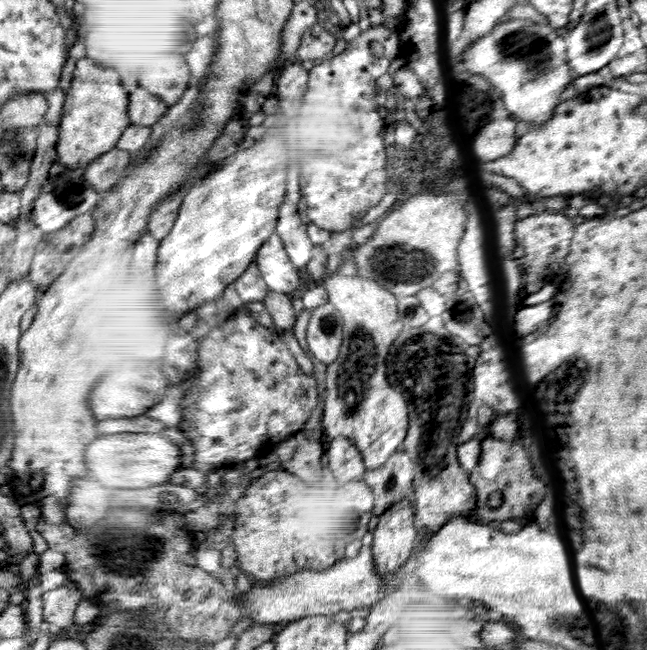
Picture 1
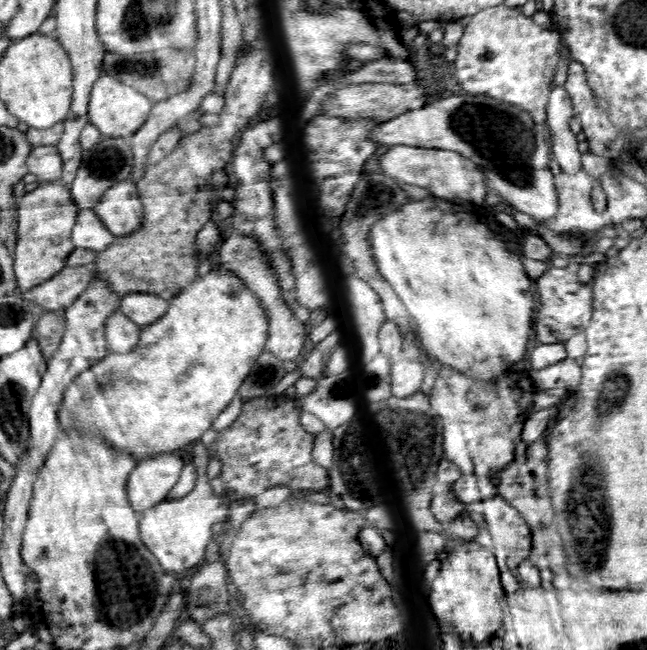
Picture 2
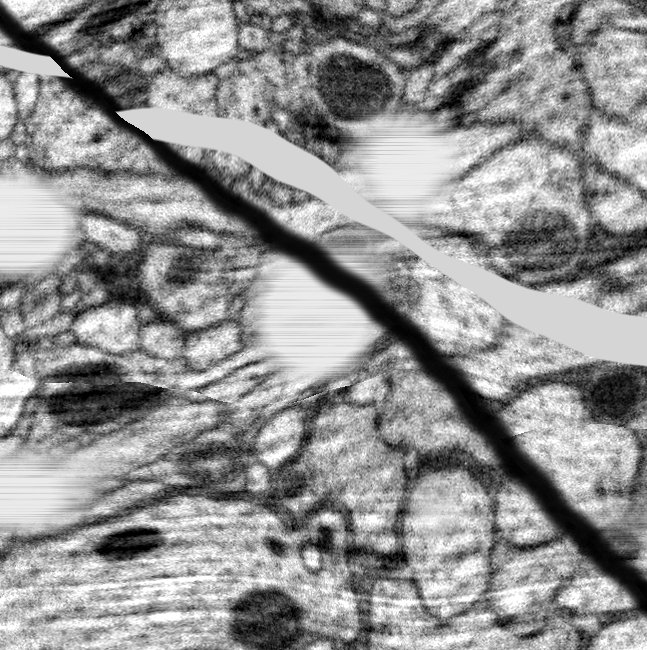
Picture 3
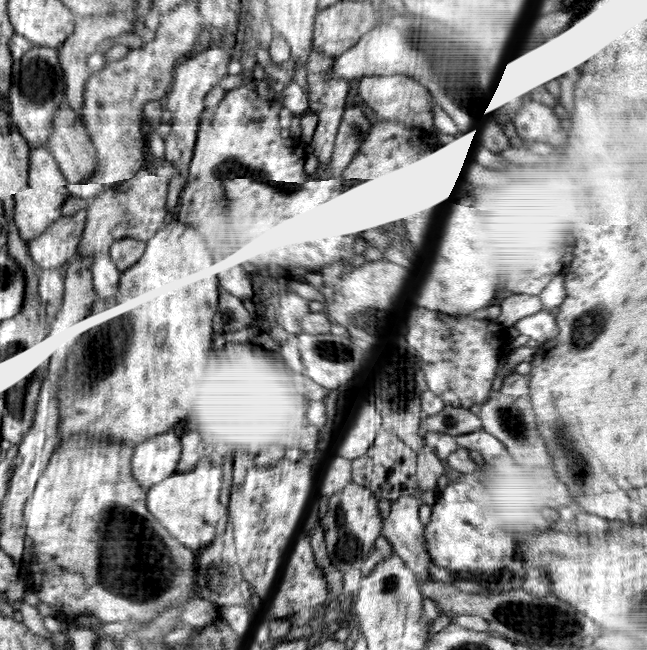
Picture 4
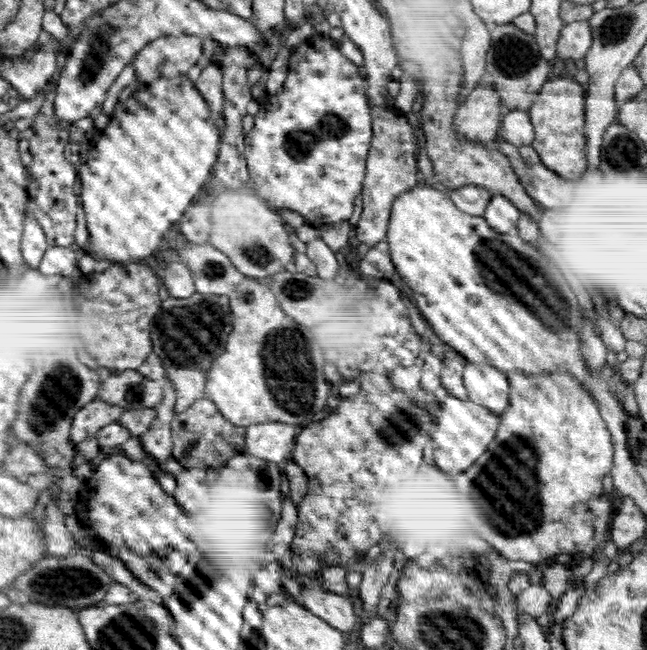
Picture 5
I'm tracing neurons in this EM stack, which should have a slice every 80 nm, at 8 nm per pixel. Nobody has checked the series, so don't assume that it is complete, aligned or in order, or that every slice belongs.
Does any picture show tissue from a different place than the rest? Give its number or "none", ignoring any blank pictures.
3

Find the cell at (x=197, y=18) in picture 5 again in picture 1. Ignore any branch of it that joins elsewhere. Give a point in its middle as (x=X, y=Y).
(x=526, y=63)

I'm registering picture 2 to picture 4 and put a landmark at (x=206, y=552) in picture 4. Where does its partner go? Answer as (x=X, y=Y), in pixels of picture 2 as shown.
(x=196, y=574)

